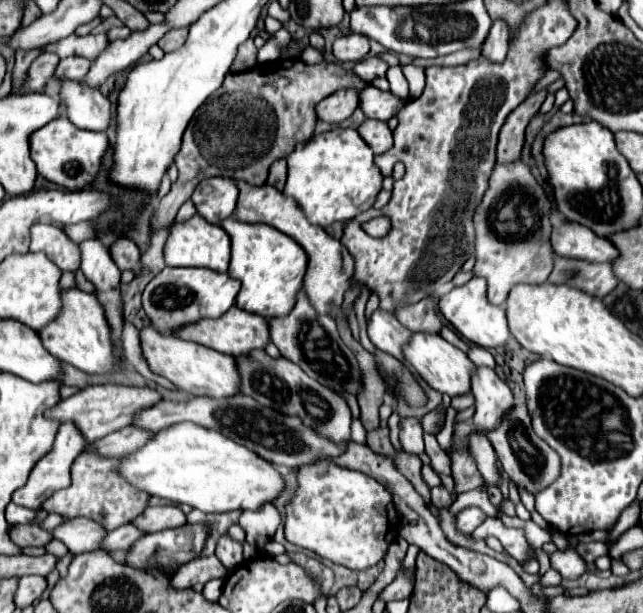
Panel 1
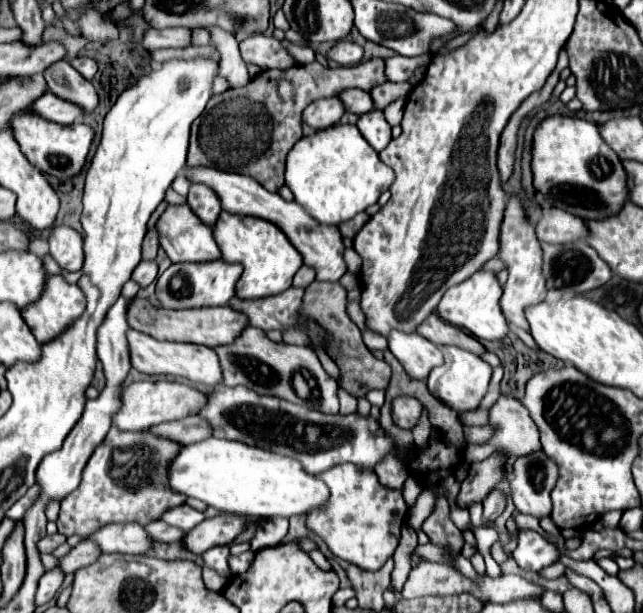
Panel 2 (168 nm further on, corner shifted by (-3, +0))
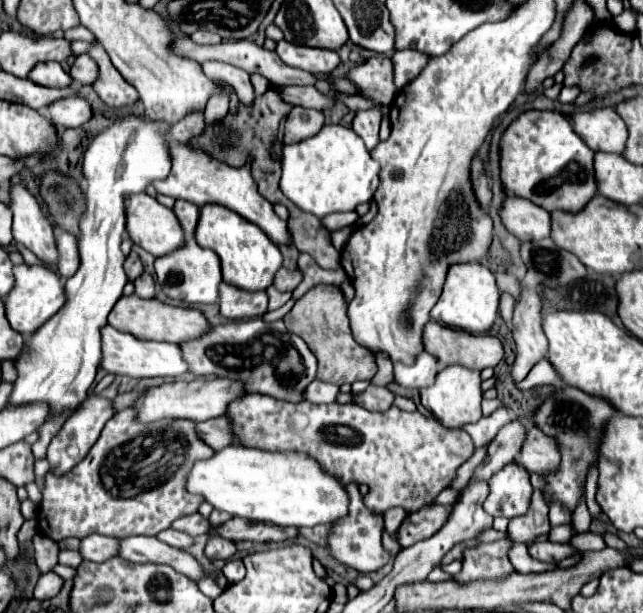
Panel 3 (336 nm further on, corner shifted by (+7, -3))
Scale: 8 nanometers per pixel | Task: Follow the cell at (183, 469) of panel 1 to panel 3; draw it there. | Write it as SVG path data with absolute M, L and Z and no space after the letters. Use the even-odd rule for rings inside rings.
M230 445L214 453L214 457L196 461L188 475L188 491L202 495L218 511L252 521L268 521L282 527L314 527L320 523L334 523L348 513L348 493L340 479L324 471L322 465L304 453L270 453L244 445Z

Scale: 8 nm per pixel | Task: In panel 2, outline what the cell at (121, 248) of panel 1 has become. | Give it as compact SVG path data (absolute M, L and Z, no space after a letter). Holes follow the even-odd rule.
M140 260L140 264L132 272L132 280L144 288L156 278L156 274L158 274L158 264L154 260Z

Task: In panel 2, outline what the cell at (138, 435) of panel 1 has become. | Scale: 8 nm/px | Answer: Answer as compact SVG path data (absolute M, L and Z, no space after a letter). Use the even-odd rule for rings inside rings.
M188 416L182 420L174 420L174 422L162 422L162 424L150 426L146 432L154 434L154 436L162 436L162 438L178 442L178 444L190 444L190 442L204 440L210 436L210 428L198 416Z

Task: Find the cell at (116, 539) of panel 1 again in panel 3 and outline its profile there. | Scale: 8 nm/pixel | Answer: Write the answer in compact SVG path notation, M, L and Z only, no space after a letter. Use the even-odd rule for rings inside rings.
M176 529L160 531L158 539L164 541L164 543L168 543L168 545L172 545L172 547L178 547L178 549L188 549L194 543L194 539L190 535L182 533L182 531L176 531Z

